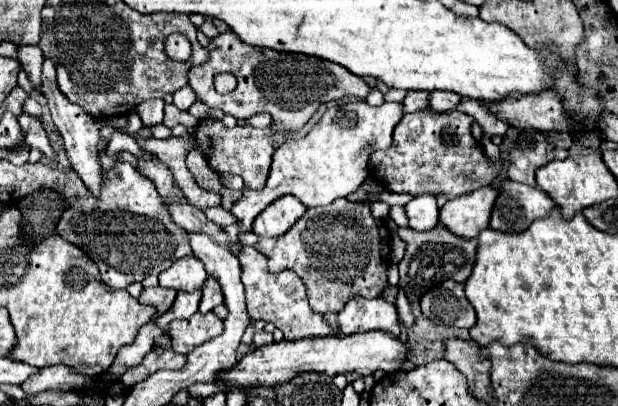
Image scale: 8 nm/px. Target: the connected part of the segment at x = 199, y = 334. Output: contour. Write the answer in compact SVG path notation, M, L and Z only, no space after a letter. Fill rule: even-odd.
M194 313L190 319L172 321L168 327L168 335L172 339L172 349L176 353L190 353L200 343L220 335L224 329L222 321L214 313Z

